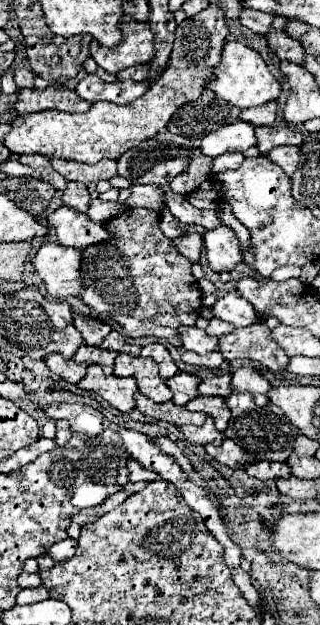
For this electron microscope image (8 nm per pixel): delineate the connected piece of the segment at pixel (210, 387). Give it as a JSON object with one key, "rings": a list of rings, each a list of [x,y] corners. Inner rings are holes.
{"rings":[[[213,375],[199,383],[199,395],[231,395],[231,375]]]}

